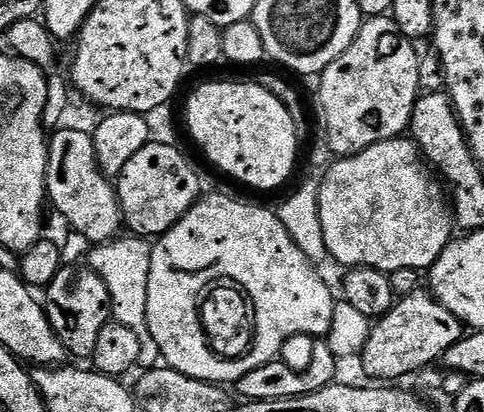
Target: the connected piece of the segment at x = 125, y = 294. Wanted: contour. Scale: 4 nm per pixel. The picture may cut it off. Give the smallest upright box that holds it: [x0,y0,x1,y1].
[87,237,162,369]

